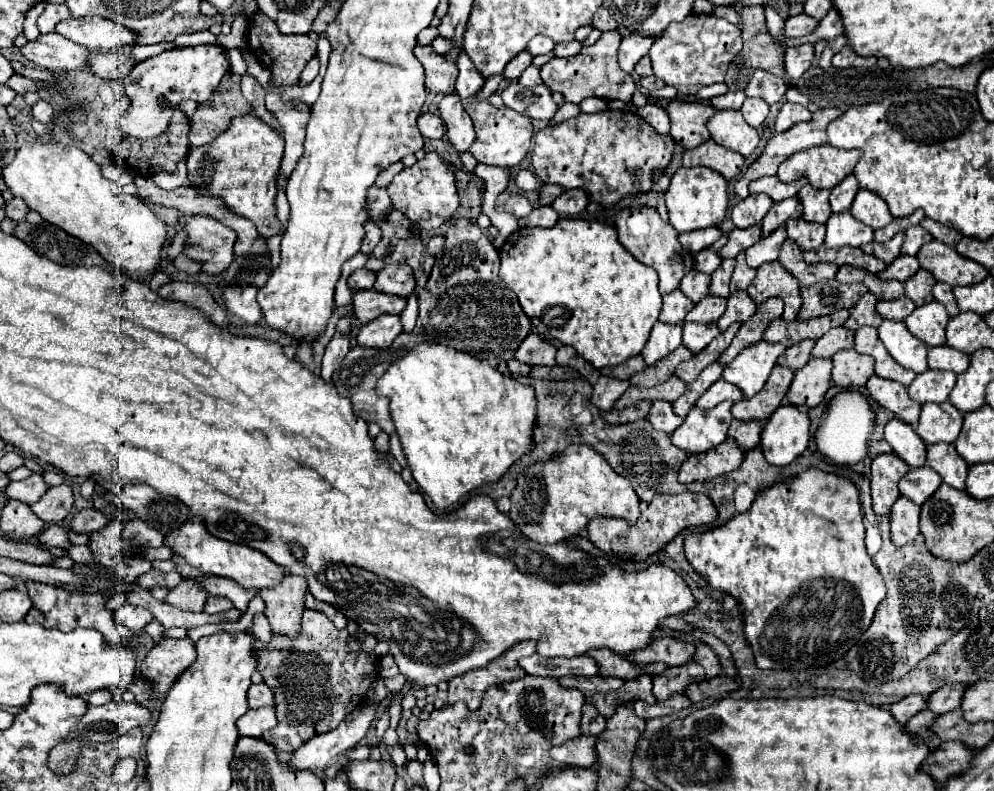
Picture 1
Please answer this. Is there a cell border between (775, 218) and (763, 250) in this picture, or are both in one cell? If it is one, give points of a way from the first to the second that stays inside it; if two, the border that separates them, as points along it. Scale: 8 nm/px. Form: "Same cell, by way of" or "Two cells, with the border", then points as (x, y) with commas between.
Two cells, with the border (762, 238), (769, 237), (773, 232), (776, 232), (776, 229), (784, 227)

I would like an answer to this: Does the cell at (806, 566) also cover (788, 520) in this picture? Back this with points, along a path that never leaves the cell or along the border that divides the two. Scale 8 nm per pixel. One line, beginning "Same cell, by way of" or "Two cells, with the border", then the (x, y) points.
Same cell, by way of (800, 542)

